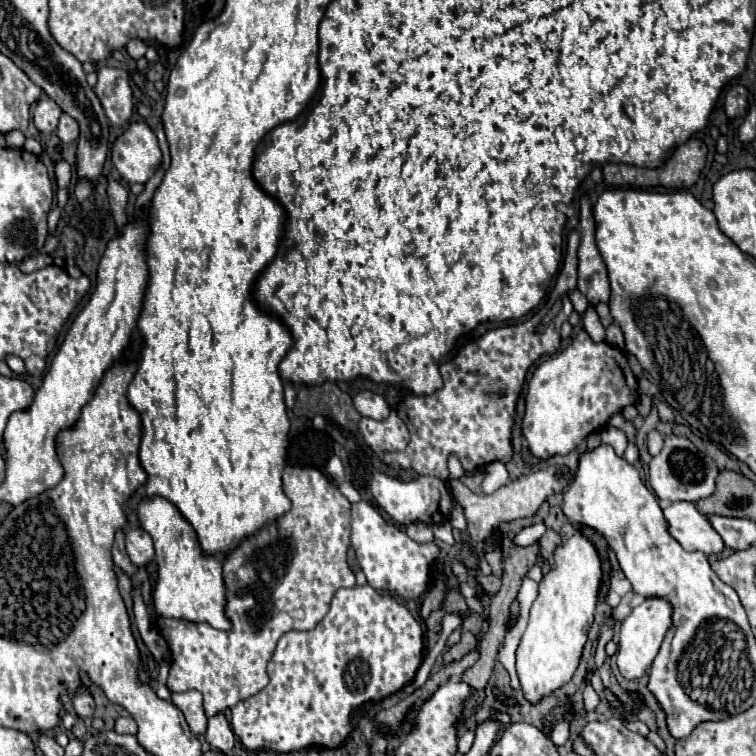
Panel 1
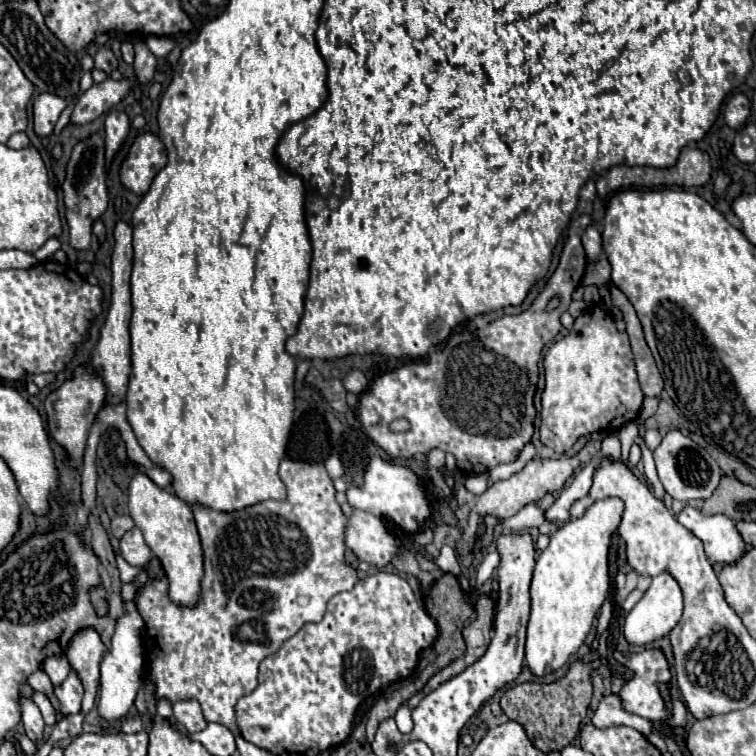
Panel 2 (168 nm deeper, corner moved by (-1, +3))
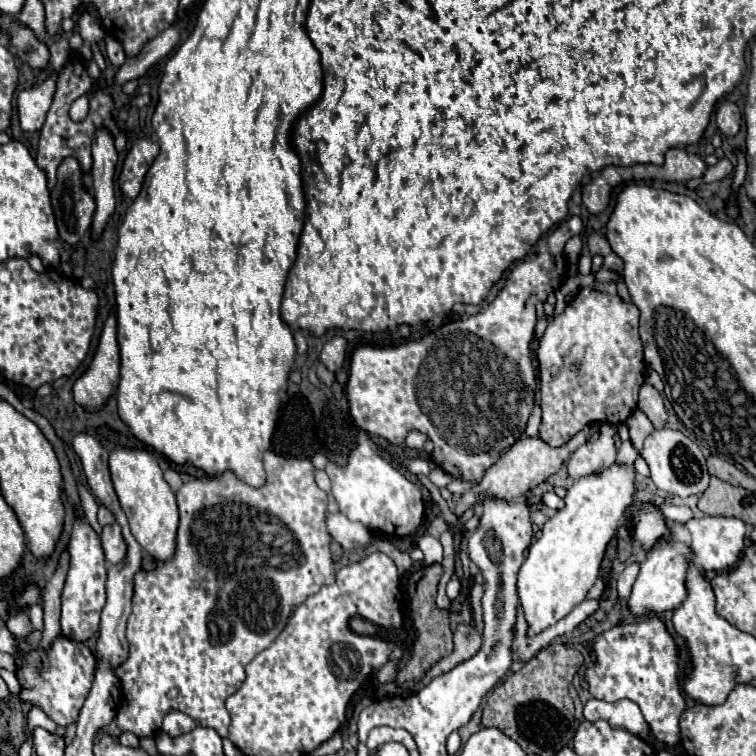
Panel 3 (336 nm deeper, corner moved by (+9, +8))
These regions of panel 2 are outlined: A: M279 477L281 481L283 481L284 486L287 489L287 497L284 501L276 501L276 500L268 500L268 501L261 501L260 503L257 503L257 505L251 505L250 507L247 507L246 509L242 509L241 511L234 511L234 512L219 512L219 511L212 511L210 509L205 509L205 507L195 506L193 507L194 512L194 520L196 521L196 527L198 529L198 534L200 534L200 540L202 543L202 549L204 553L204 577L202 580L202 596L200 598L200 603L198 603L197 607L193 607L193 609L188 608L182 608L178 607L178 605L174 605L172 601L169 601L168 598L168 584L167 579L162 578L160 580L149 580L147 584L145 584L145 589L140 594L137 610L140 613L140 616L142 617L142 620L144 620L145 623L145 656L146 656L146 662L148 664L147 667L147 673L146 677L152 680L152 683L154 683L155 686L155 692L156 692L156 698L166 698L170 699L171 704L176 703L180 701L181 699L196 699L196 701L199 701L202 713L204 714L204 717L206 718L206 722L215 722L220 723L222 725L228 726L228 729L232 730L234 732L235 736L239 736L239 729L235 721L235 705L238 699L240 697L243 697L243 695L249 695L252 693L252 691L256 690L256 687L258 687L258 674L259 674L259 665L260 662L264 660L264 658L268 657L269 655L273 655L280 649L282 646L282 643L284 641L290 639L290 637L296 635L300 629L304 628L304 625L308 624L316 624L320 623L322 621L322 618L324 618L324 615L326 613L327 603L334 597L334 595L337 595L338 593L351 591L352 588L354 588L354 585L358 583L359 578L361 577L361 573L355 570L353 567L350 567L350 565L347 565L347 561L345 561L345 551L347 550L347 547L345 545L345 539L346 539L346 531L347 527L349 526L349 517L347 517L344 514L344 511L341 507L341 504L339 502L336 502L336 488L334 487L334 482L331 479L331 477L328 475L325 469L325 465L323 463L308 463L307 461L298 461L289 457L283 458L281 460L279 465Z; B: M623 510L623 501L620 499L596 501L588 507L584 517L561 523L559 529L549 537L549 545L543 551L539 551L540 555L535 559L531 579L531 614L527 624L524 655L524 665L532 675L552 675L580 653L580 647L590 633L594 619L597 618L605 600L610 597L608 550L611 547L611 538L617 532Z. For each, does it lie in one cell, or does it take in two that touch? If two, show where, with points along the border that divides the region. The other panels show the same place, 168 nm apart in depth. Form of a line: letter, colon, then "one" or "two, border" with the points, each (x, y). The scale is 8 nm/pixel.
A: one
B: one

